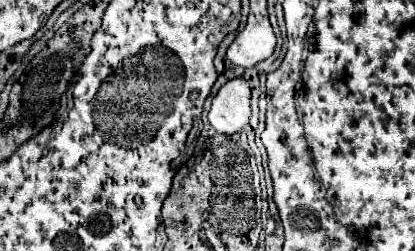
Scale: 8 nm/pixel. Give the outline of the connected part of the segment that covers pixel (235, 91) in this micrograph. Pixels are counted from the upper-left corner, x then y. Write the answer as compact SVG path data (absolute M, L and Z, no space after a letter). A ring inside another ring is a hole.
M232 78L214 96L208 120L216 132L234 134L248 124L250 114L250 86L244 78Z

